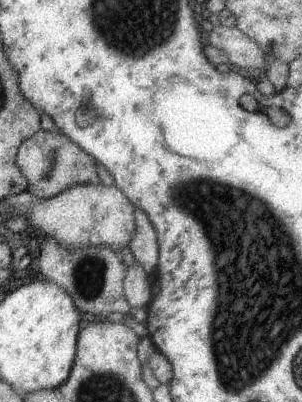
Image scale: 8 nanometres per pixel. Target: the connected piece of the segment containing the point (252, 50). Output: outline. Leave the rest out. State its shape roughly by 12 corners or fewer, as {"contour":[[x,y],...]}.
{"contour":[[236,25],[209,29],[206,43],[230,63],[264,70],[265,54]]}

